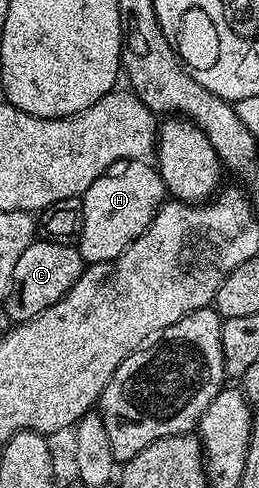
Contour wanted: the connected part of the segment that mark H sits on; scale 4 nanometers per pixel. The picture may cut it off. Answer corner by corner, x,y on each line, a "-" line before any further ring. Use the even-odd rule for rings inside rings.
130,160
115,174
99,176
84,191
82,199
84,221
78,247
85,265
90,265
121,256
144,233
146,226
150,226
166,193
160,173
153,165
151,168
144,160

